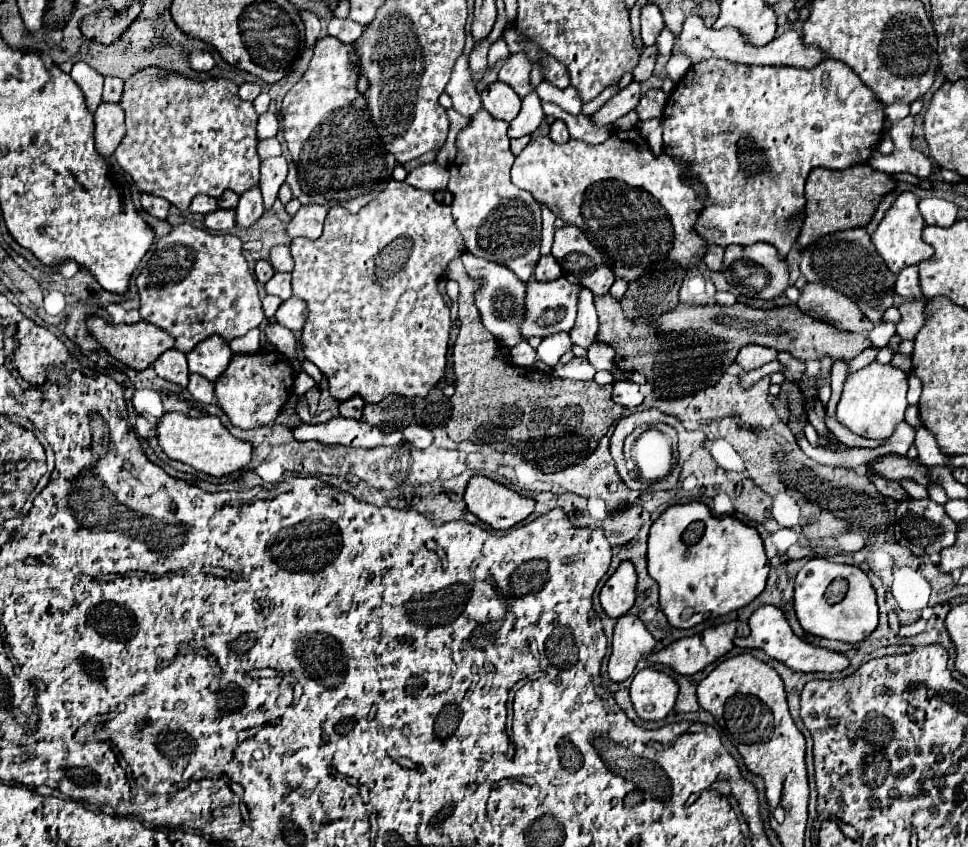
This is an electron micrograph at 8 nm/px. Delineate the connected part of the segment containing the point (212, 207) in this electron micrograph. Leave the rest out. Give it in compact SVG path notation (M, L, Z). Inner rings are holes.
M197 196L193 198L193 202L189 204L189 212L197 212L197 214L209 214L217 210L217 200L209 198L209 196Z

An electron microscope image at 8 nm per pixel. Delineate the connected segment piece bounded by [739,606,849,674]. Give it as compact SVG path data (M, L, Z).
M777 606L757 608L753 612L753 616L749 618L749 628L751 628L751 634L747 638L739 640L741 648L761 648L767 656L783 662L787 668L791 668L795 672L833 674L833 672L843 672L849 666L849 658L845 654L839 654L839 652L833 652L827 648L817 648L817 646L811 646L811 644L803 642L801 638L797 638L785 620L785 614Z

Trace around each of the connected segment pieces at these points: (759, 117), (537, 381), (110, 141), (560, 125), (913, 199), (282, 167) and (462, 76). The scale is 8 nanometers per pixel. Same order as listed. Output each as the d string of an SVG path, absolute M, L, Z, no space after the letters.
M827 58L827 60L823 60L823 62L819 62L817 66L813 66L813 68L809 68L809 70L805 70L805 68L795 68L795 66L749 66L749 64L729 64L729 62L725 62L725 60L707 60L707 62L699 62L699 64L693 64L691 66L691 70L681 78L681 82L673 88L673 92L671 92L671 96L669 96L669 100L667 100L667 106L665 106L665 112L663 112L663 118L661 118L661 122L663 122L663 144L665 144L665 152L669 154L669 156L675 156L675 158L679 158L679 160L683 160L683 162L687 162L689 166L691 166L691 172L693 172L693 176L697 176L705 186L707 186L707 200L705 200L705 208L703 208L703 212L701 212L701 218L699 218L699 222L697 222L697 232L709 242L709 244L717 244L717 246L729 246L729 244L741 244L741 246L745 246L745 244L755 244L755 242L767 242L767 244L773 244L773 246L777 246L777 250L779 250L779 254L781 256L787 256L787 252L793 248L793 244L795 244L795 238L797 238L797 234L799 234L799 228L801 228L801 218L797 218L799 214L803 214L803 184L805 184L805 180L807 180L807 176L809 176L809 172L815 168L815 166L823 166L823 168L833 168L833 170L847 170L847 168L851 168L851 166L857 166L857 164L867 164L869 162L869 158L871 158L871 154L875 152L875 148L877 148L877 144L879 144L879 140L883 138L883 126L885 126L885 108L883 108L883 104L879 104L877 100L875 100L875 94L859 80L859 76L847 66L847 64L843 64L843 62L839 62L839 60L831 60L831 58Z
M459 258L449 264L449 268L447 268L446 271L446 278L457 280L457 284L459 284L459 320L461 320L459 336L457 336L457 340L455 340L455 346L453 346L455 394L451 396L453 412L451 412L451 418L449 418L449 422L447 422L447 434L449 434L449 438L451 438L453 442L469 440L469 442L473 442L473 444L489 444L489 446L493 446L493 448L499 450L499 452L509 452L509 454L513 454L513 456L521 456L523 460L527 460L531 466L535 466L535 468L541 470L541 472L559 472L559 470L563 470L565 466L579 464L579 462L583 462L587 456L591 456L591 452L595 450L595 446L599 444L599 440L607 434L609 426L611 426L613 422L617 422L617 420L621 418L623 410L625 410L623 406L615 404L613 398L611 398L611 394L613 394L613 384L601 386L601 384L595 384L593 380L585 380L585 382L583 382L583 380L563 380L563 378L557 378L557 376L542 376L539 371L533 370L533 368L523 368L523 366L513 364L513 362L509 360L509 354L505 354L505 352L501 350L501 346L499 346L499 342L495 340L495 336L493 336L489 330L485 330L485 326L483 326L483 322L481 322L481 316L479 316L479 310L477 310L477 306L475 306L475 302L473 302L473 294L477 292L477 289L482 284L482 280L469 278L469 274L465 271L462 260L459 260Z
M101 102L93 114L95 118L95 148L105 158L115 152L121 138L125 136L125 114L119 104Z
M555 120L555 122L551 124L549 138L551 138L553 142L557 142L557 144L563 144L563 142L569 140L569 130L567 130L567 126L565 126L563 120Z
M901 192L897 196L897 200L891 204L891 208L885 212L883 220L879 222L877 230L871 234L871 242L873 246L877 248L877 252L881 254L881 258L885 260L887 268L893 272L893 274L899 274L905 266L911 266L911 264L919 264L921 260L927 260L933 256L933 248L929 244L923 242L921 238L921 230L925 226L919 210L917 210L917 202L919 198L913 194L913 192Z
M275 156L275 158L267 158L261 162L261 194L263 194L263 204L265 210L273 206L273 202L277 200L277 192L281 188L281 184L287 178L287 160L283 156Z
M465 52L457 58L445 92L451 96L453 108L463 116L471 116L481 108L481 98L475 92L475 82L471 78L469 58L465 56Z

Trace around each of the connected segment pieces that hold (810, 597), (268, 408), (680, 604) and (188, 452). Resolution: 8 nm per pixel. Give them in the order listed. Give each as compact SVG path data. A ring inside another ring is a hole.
M811 558L795 578L795 614L801 628L813 636L861 642L879 622L879 610L875 602L875 590L871 580L859 566L835 564L825 558Z
M257 352L257 354L233 354L227 370L215 382L215 396L231 424L241 430L273 424L283 404L291 396L295 370L279 352Z
M691 502L667 508L653 522L647 570L659 584L659 602L667 620L675 628L691 628L703 620L703 614L721 616L753 602L765 590L771 564L753 526L733 516L717 518L703 502ZM695 520L703 520L703 536L695 544L685 544L683 534Z
M167 412L157 422L157 438L159 438L159 446L171 460L181 460L209 476L221 478L225 474L245 468L251 462L253 446L249 446L249 442L245 440L231 436L231 432L221 424L217 416L191 418L181 412Z

